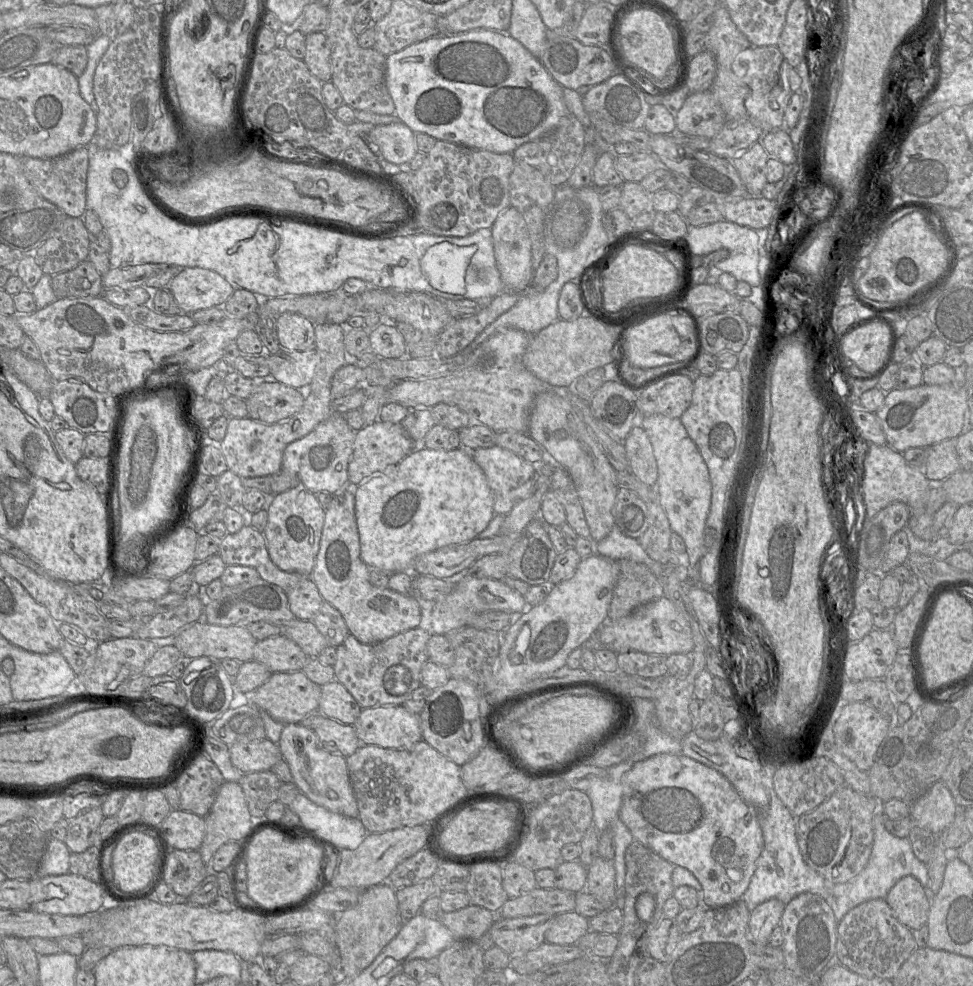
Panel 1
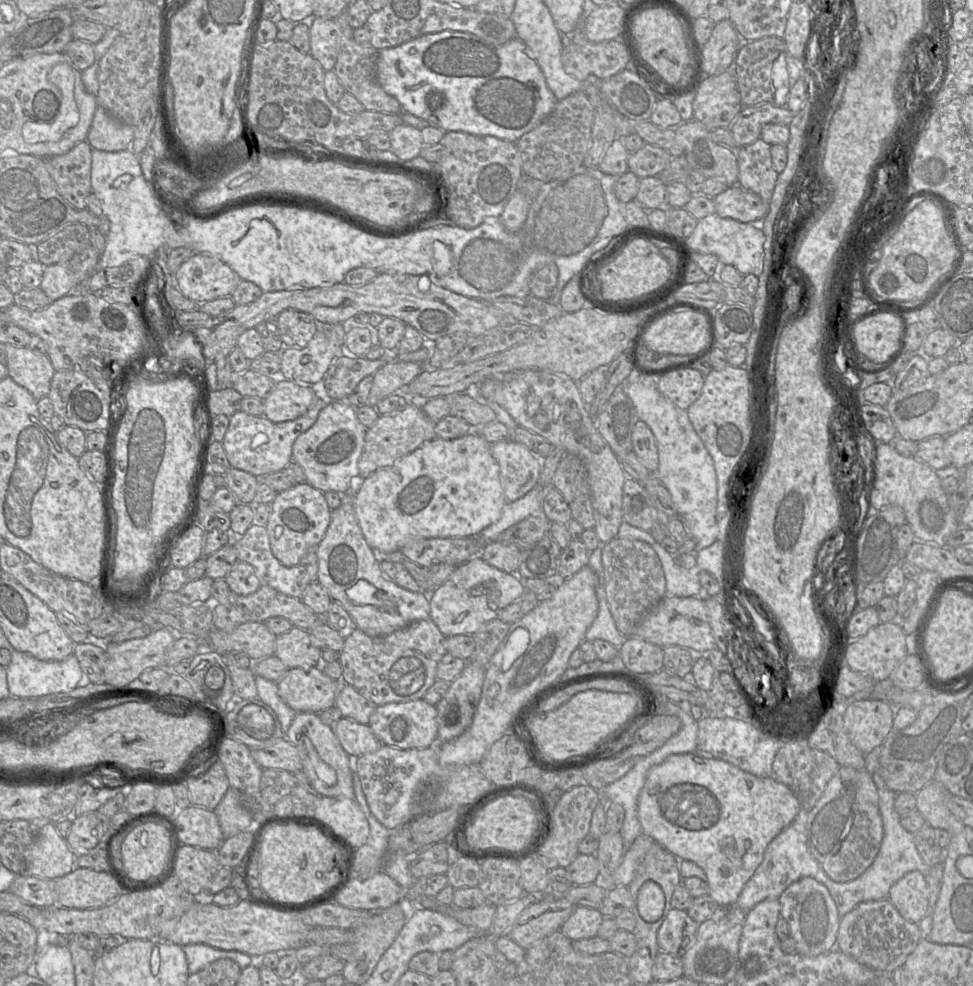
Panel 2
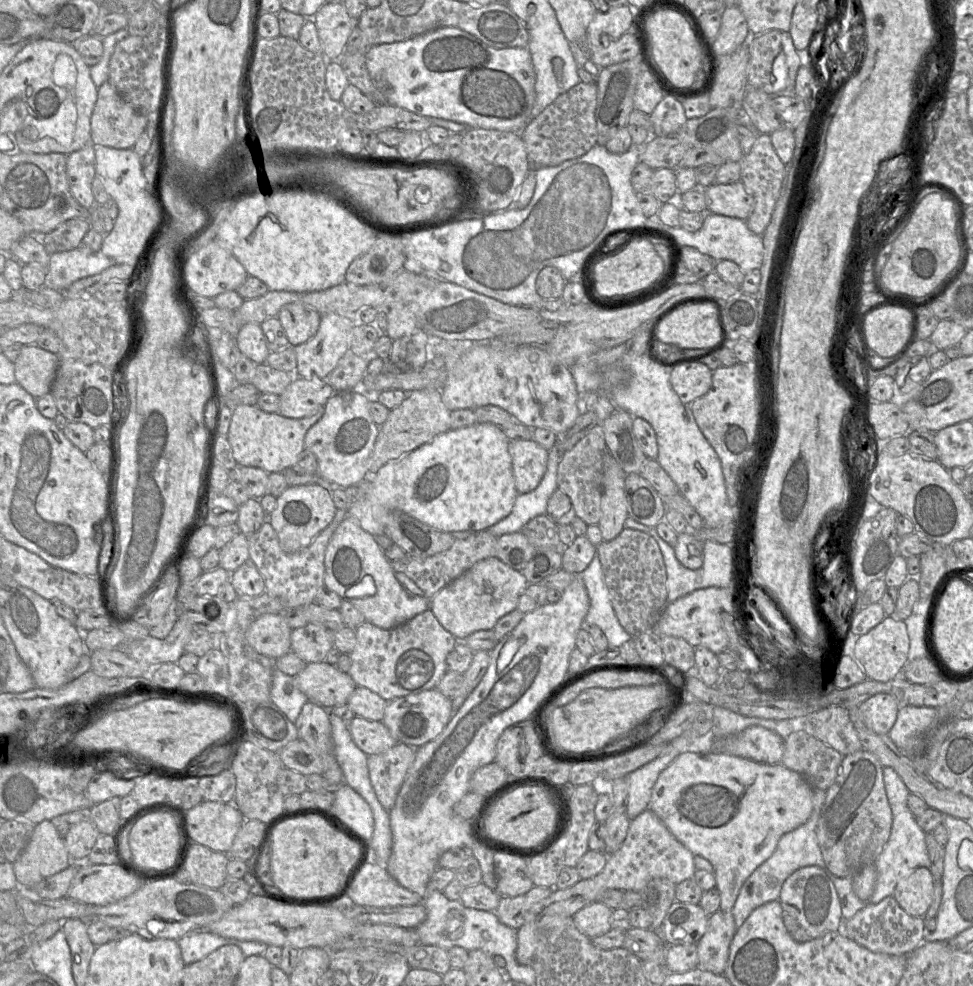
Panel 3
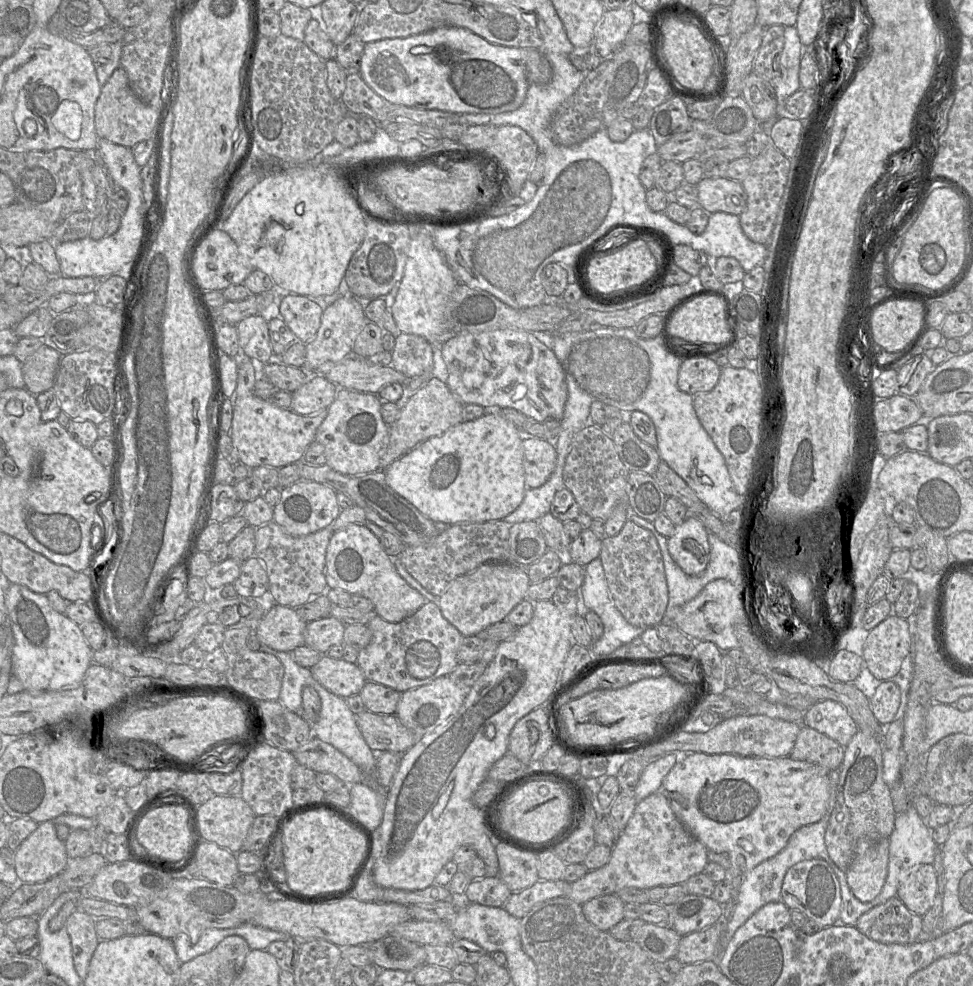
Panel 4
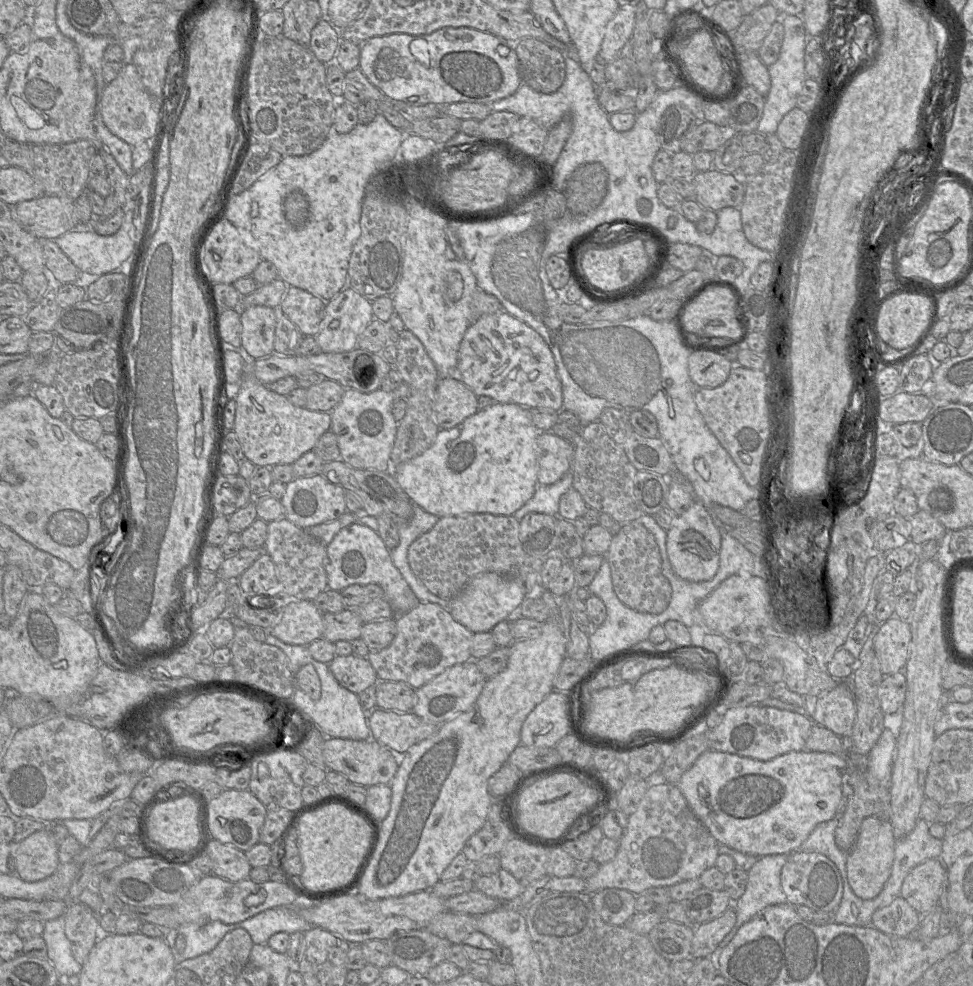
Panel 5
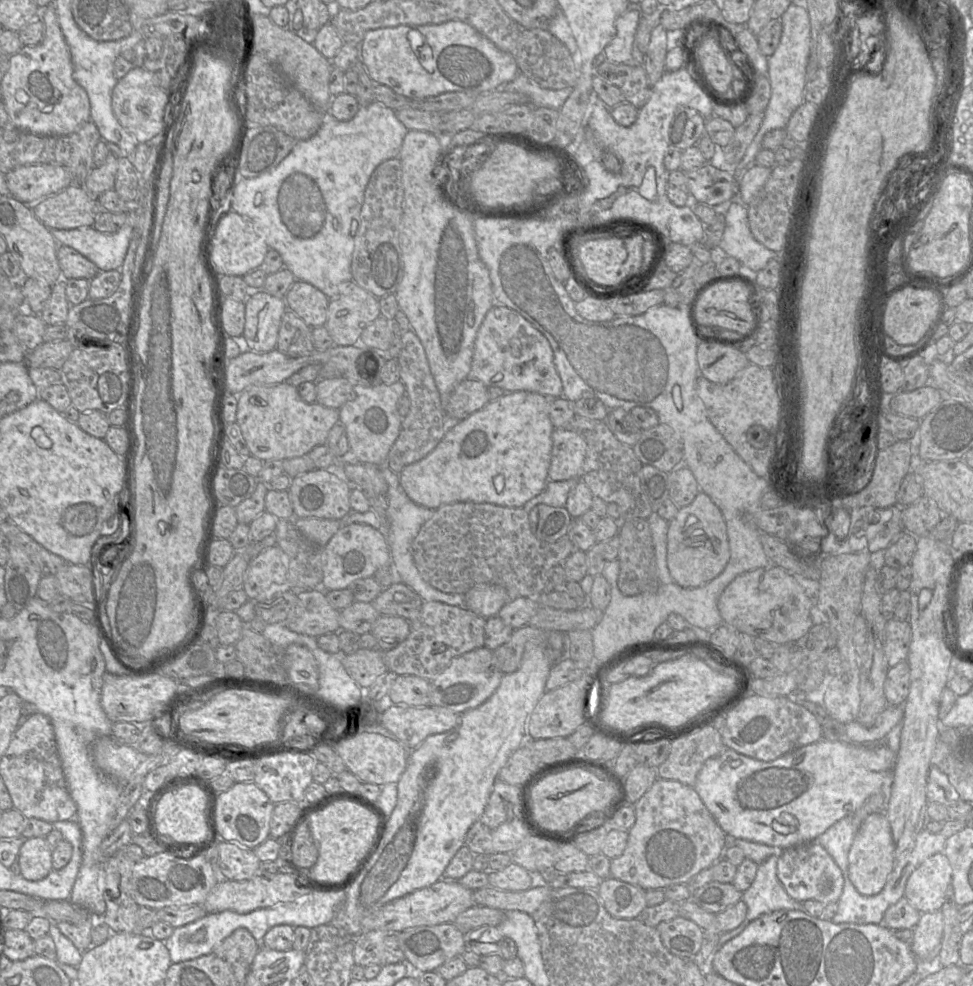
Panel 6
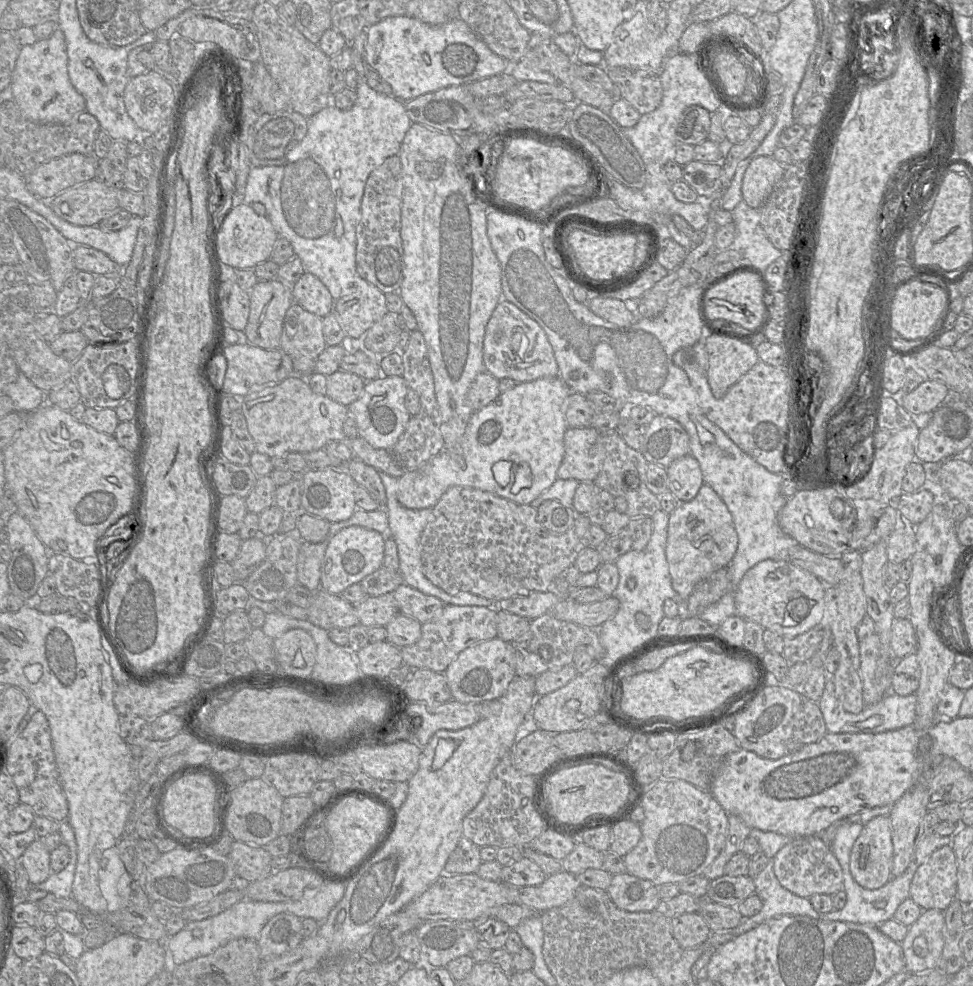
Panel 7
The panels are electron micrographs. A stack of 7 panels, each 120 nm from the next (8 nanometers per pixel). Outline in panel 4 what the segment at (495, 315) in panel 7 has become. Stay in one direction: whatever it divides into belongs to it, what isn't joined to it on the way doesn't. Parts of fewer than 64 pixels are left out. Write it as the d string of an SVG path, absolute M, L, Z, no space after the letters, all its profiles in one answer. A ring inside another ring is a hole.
M499 329L456 334L443 343L447 385L463 404L513 408L537 422L561 420L567 400L565 372L555 353L532 332Z

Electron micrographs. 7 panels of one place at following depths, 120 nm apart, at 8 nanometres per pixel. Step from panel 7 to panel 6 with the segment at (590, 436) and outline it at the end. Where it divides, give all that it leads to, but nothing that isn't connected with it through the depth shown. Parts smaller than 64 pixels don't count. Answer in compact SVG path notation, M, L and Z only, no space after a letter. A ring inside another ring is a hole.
M555 428L551 438L549 481L580 479L587 447L585 438L564 428Z

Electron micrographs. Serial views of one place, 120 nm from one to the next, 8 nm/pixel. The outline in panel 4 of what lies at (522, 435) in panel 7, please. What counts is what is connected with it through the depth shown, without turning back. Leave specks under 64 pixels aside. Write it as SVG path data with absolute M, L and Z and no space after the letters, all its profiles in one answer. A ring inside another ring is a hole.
M483 414L434 436L391 463L384 470L386 482L433 522L448 525L503 520L522 503L527 490L520 430L502 415Z

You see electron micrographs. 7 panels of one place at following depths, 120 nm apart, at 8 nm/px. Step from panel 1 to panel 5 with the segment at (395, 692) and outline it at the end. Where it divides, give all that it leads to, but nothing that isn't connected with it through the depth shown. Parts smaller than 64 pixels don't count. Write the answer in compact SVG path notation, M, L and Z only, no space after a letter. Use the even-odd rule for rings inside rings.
M420 602L414 609L396 618L396 635L391 644L367 656L379 681L401 681L414 689L429 683L446 669L468 662L475 633L457 622L446 608Z

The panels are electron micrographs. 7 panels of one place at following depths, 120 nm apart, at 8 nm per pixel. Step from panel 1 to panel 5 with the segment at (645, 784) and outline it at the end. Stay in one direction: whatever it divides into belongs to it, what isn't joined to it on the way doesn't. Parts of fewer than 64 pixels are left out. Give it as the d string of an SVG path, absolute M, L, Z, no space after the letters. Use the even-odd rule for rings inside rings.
M708 749L677 786L689 807L720 845L762 857L799 849L815 827L832 819L843 804L845 755L791 751L768 761Z

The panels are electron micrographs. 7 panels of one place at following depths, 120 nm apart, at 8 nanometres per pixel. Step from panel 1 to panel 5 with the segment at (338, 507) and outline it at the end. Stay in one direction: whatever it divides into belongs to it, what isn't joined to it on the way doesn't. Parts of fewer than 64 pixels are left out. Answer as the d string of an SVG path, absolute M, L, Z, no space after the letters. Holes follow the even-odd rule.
M355 521L351 525L341 529L326 546L327 562L326 573L328 588L341 591L349 585L377 584L385 592L384 598L390 604L394 616L403 615L414 609L419 599L395 567L390 556L390 550L386 547L378 532Z

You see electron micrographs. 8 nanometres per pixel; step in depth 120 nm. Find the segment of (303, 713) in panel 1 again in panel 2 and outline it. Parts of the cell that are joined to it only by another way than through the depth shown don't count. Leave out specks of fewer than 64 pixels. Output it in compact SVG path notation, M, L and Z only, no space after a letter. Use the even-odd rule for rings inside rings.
M292 668L277 682L279 697L296 713L319 713L334 706L342 681L328 677L320 668Z

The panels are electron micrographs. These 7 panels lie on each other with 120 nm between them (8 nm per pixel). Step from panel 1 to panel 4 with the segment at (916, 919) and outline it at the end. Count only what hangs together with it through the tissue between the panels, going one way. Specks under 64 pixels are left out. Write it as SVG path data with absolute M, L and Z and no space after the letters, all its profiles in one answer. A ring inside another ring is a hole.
M933 864L913 869L900 883L897 898L917 915L923 916L933 905L937 893L937 876Z

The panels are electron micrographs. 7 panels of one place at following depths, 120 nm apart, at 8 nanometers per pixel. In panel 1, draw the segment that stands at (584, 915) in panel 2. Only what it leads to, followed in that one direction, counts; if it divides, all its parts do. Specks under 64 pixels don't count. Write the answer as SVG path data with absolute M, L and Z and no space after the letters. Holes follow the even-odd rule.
M575 911L554 916L545 933L545 942L557 945L575 944L589 932L589 921Z

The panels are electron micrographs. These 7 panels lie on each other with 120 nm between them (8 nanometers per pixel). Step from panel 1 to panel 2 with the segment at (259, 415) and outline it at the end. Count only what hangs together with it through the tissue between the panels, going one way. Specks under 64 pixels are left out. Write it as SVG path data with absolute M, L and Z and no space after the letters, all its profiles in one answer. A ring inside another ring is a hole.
M278 378L264 399L264 416L274 423L304 415L319 397L319 386Z

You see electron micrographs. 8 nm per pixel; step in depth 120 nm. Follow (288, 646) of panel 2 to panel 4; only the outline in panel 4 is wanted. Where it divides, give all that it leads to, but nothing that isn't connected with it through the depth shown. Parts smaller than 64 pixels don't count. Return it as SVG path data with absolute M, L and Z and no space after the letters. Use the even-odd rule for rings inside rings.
M332 616L311 621L305 629L305 645L326 654L332 646L345 644L345 627L345 624Z

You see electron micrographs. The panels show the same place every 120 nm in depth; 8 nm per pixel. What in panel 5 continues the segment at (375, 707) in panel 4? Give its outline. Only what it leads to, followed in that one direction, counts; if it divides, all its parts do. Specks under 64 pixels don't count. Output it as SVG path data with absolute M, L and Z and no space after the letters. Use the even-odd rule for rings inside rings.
M378 681L376 707L394 712L410 712L416 701L416 689L401 681Z

